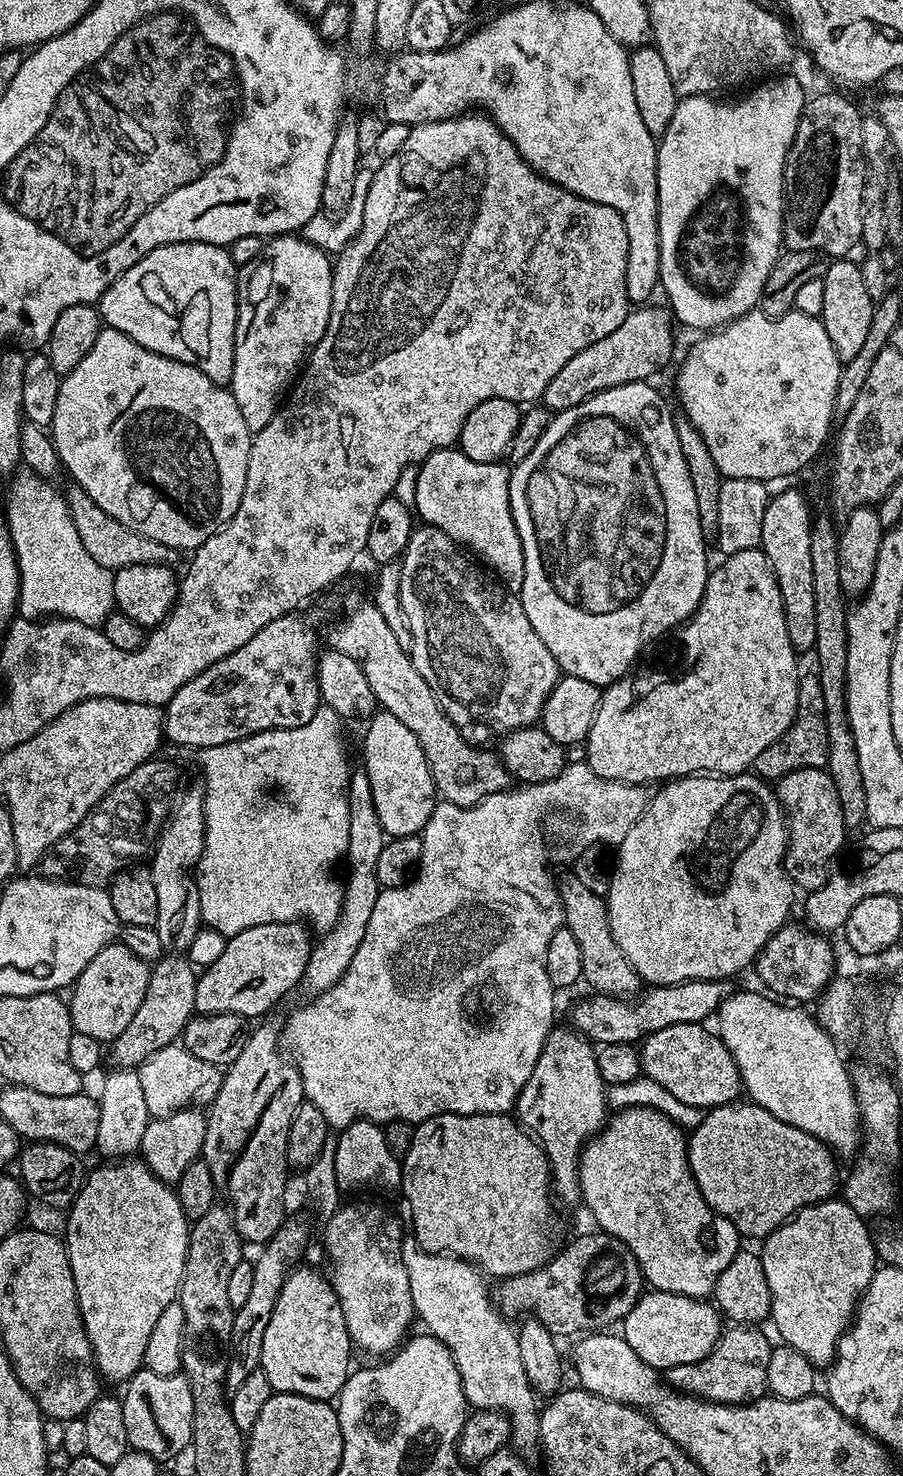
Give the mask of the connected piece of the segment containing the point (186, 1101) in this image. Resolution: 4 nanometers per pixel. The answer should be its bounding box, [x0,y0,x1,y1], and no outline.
[138,1043,222,1117]

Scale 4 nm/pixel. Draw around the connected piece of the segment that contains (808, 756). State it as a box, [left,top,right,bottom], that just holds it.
[754,674,828,782]

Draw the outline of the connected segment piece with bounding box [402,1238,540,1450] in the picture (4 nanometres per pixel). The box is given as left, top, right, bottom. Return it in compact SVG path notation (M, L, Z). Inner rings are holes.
M412 1238L404 1241L402 1262L406 1262L406 1275L410 1277L415 1319L428 1327L427 1335L438 1338L450 1350L469 1405L473 1409L489 1408L506 1414L512 1427L511 1447L535 1449L540 1443L538 1396L526 1378L526 1366L522 1366L517 1329L493 1304L485 1273L459 1256L423 1252Z

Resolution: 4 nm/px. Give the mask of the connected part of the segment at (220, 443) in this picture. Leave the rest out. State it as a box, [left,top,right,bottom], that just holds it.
[50,326,253,550]

